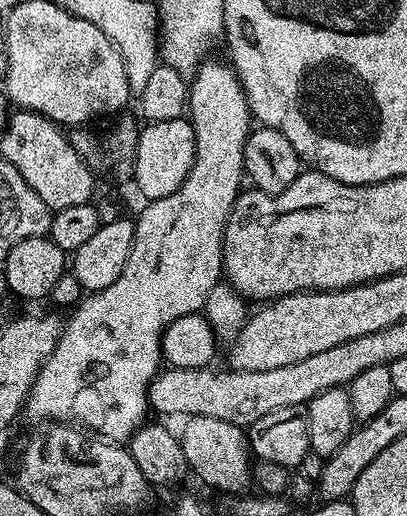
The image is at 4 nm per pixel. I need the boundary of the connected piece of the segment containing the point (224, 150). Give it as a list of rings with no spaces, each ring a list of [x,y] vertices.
[[[206,58],[205,62],[196,71],[192,72],[191,82],[189,83],[187,118],[195,129],[195,162],[191,165],[183,185],[179,185],[179,189],[175,189],[175,193],[171,193],[167,197],[151,199],[144,204],[145,208],[142,209],[141,216],[136,216],[135,219],[135,241],[131,245],[131,257],[127,257],[127,265],[123,265],[123,273],[118,279],[111,281],[111,285],[107,285],[107,289],[86,294],[81,302],[72,308],[70,315],[73,316],[69,320],[67,318],[64,320],[61,336],[51,353],[51,357],[45,359],[44,365],[39,369],[39,373],[31,385],[29,395],[25,398],[23,411],[26,416],[29,414],[33,419],[41,419],[37,421],[56,421],[58,423],[76,425],[78,428],[88,429],[90,432],[96,433],[98,436],[110,441],[127,441],[137,431],[137,428],[146,422],[147,415],[145,415],[145,411],[148,412],[150,410],[149,382],[156,377],[158,371],[162,370],[163,367],[161,334],[164,333],[165,327],[171,325],[171,321],[175,321],[179,317],[198,314],[209,299],[209,294],[222,282],[221,246],[225,240],[225,222],[229,219],[229,214],[235,205],[237,196],[243,190],[241,179],[243,183],[245,142],[251,130],[251,116],[249,113],[249,102],[243,93],[241,82],[237,80],[236,71],[233,70],[228,62],[222,61],[220,63],[219,60],[213,58]]]

